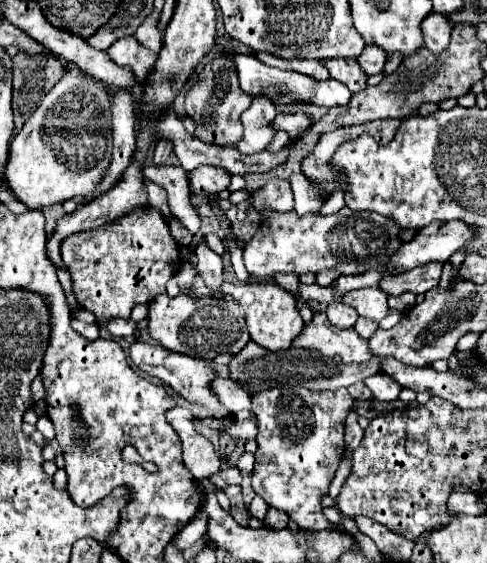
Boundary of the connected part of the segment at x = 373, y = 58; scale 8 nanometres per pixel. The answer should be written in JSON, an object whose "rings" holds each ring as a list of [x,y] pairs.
{"rings":[[[366,46],[364,52],[358,56],[358,64],[360,64],[362,72],[368,76],[382,72],[384,62],[386,62],[386,54],[382,54],[382,50],[378,50],[378,46]]]}

